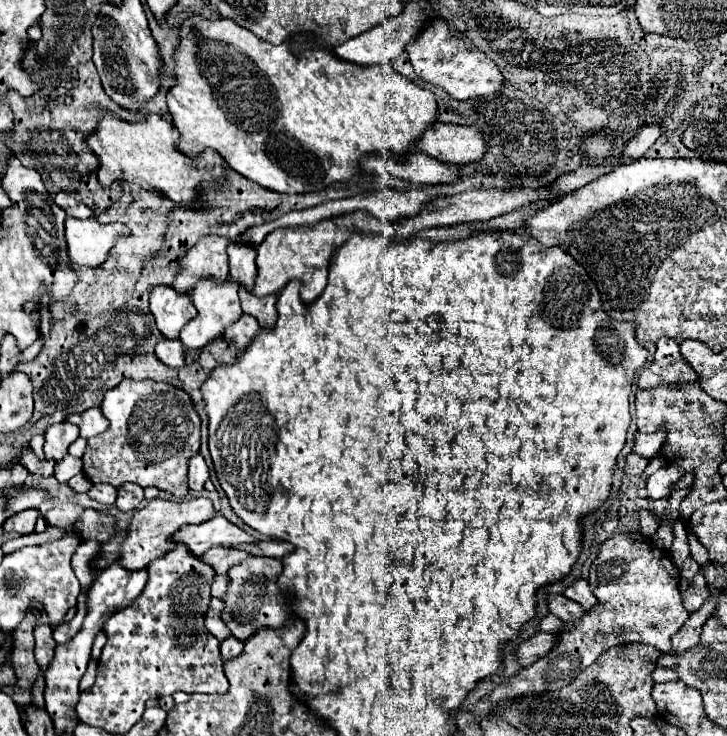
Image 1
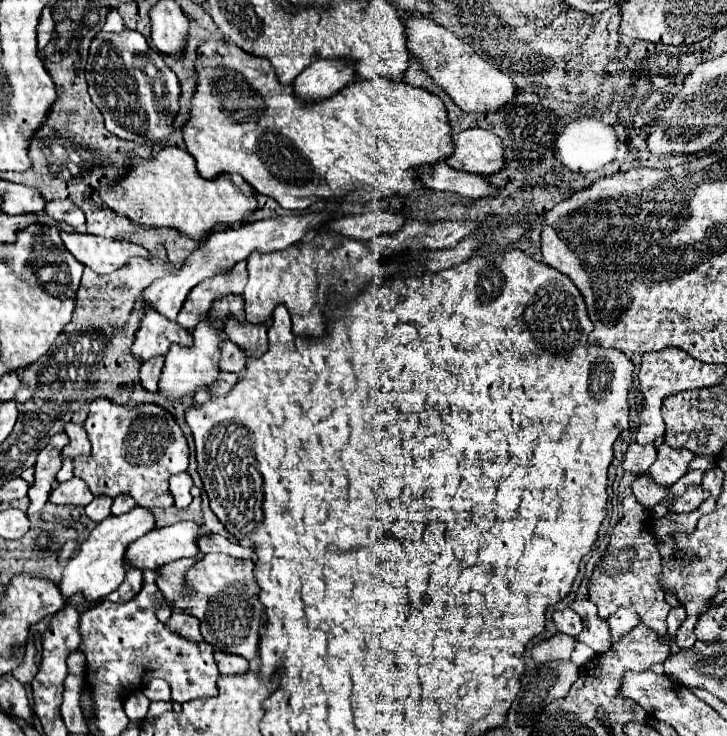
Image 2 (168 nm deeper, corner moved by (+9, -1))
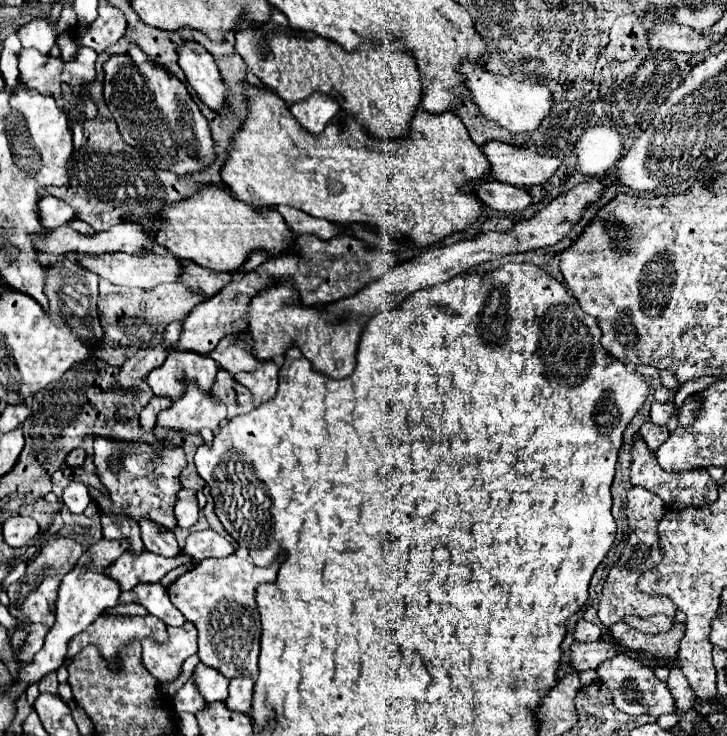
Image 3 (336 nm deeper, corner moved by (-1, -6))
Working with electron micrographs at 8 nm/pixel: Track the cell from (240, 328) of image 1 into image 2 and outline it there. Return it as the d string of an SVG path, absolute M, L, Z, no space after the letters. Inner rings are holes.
M229 339L221 341L221 363L219 363L221 371L227 373L239 373L245 369L245 353L231 343Z

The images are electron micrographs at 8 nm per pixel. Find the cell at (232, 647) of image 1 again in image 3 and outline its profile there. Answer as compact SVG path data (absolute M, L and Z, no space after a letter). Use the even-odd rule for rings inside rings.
M233 678L229 684L229 698L225 700L229 708L235 708L239 712L251 712L251 704L253 704L253 688L255 688L255 680L253 678Z

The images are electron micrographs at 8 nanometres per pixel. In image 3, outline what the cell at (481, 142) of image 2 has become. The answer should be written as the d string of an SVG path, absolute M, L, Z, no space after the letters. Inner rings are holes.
M489 140L481 146L483 154L491 164L489 176L497 182L513 186L533 186L547 182L561 166L559 158L541 156L527 148L517 148L499 140Z

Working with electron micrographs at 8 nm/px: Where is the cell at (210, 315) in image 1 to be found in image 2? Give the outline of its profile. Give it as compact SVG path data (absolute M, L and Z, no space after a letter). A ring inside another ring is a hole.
M205 317L197 329L193 331L193 347L181 347L173 345L169 353L165 355L165 367L159 379L159 391L161 395L171 403L181 403L185 399L193 399L197 391L209 391L209 385L213 385L219 377L219 343L221 343L221 329L213 327L213 319Z

